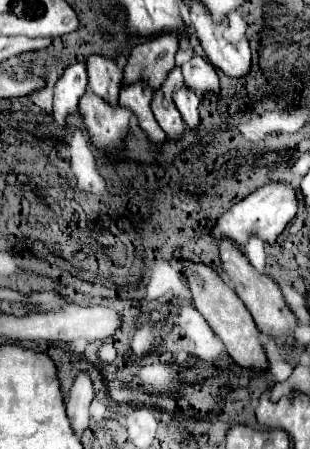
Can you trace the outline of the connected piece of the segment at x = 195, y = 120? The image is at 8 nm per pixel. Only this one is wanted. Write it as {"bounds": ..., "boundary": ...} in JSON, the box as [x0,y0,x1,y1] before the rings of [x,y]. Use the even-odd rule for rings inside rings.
{"bounds":[173,85,201,131],"boundary":[[[181,85],[181,87],[173,93],[173,101],[175,101],[177,111],[179,111],[181,117],[183,117],[185,127],[191,129],[191,131],[199,131],[199,127],[201,127],[201,117],[199,117],[199,111],[197,111],[199,97],[193,95],[191,89],[187,89],[185,85]]]}

